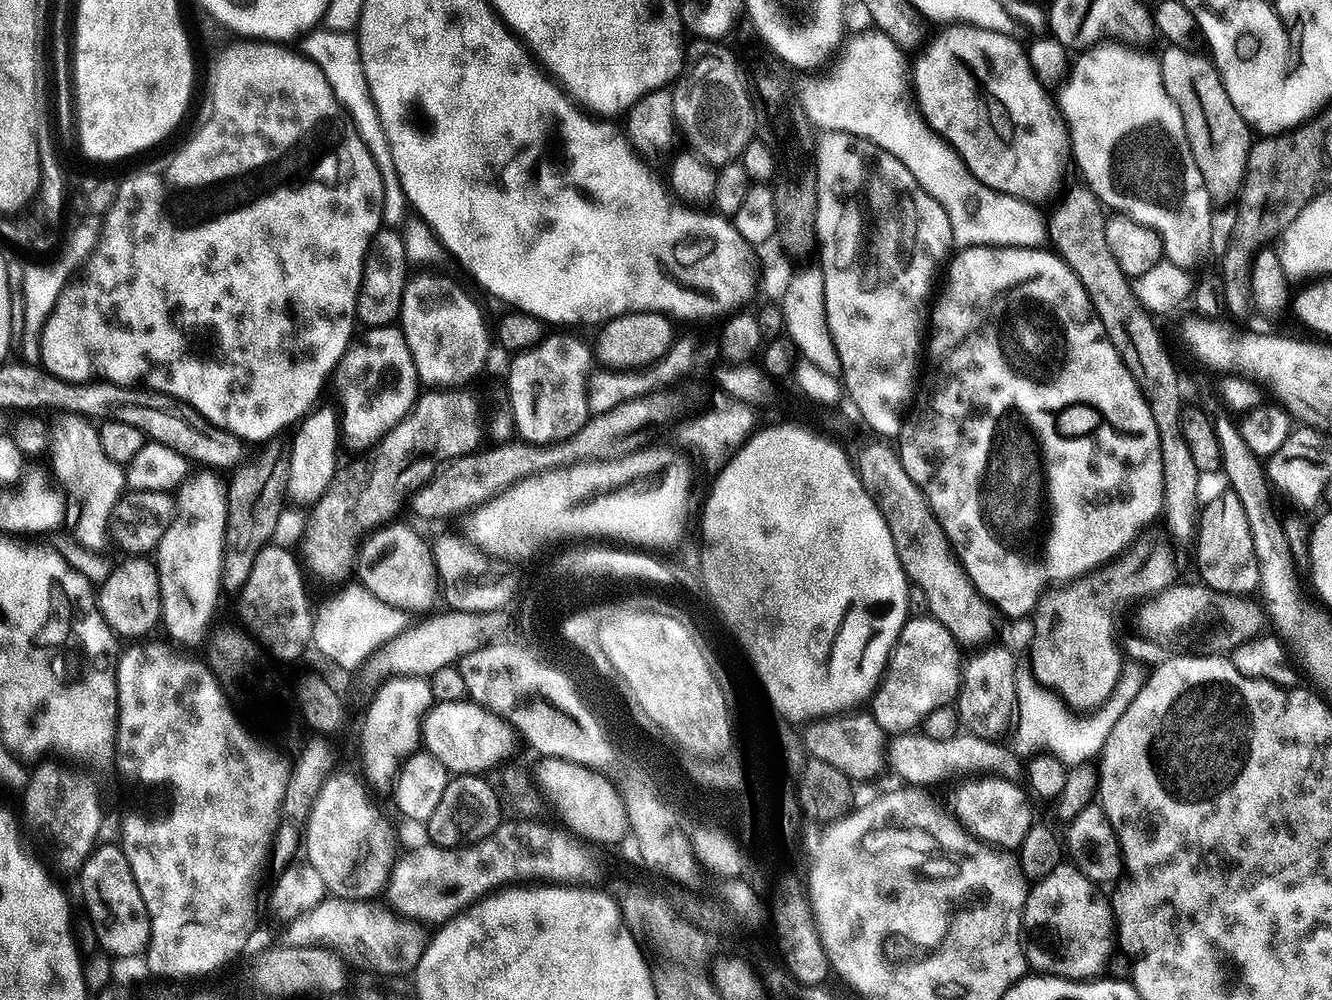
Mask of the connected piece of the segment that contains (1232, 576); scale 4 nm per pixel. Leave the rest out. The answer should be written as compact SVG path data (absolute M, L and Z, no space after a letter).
M1235 495L1220 496L1208 505L1203 505L1198 516L1196 540L1196 564L1200 567L1199 579L1215 592L1226 592L1234 596L1252 594L1259 589L1260 571L1256 561L1256 550L1242 502Z

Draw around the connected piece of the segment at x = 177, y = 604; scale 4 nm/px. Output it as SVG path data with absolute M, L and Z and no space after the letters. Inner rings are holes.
M200 470L200 473L189 475L188 479L175 489L174 501L176 503L176 512L170 522L166 534L162 534L162 538L158 542L154 553L154 563L156 566L156 573L158 574L158 582L160 583L160 619L162 621L162 628L168 631L167 639L180 644L198 644L202 640L205 641L206 632L204 630L208 626L212 615L216 612L216 599L219 598L220 592L222 593L222 577L224 575L224 531L226 530L226 518L228 511L226 510L226 498L228 497L228 489L223 479L219 480L217 473L212 470Z

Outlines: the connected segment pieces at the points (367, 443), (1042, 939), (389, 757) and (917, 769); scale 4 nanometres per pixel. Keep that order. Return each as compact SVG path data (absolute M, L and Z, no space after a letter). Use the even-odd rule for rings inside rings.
M389 326L386 328L368 328L361 331L358 338L353 339L344 351L335 369L330 376L330 384L336 387L336 400L340 403L338 407L338 436L348 448L360 448L356 450L368 450L373 444L380 443L384 436L402 418L406 418L408 413L416 407L416 398L421 391L420 379L414 370L414 358L406 346L404 330L399 326Z
M1061 862L1029 887L1024 907L1023 927L1030 941L1026 948L1029 965L1043 973L1062 976L1065 980L1096 978L1107 969L1118 933L1109 897L1107 895L1104 897L1099 891L1103 892L1088 877L1087 872L1077 868L1071 862Z
M393 676L383 681L371 696L360 724L359 771L373 793L391 793L400 767L421 747L424 716L434 703L432 691L423 676Z
M913 730L896 734L886 744L886 764L901 776L908 786L932 786L943 780L960 778L983 778L987 775L999 776L1002 780L1019 781L1025 775L1026 768L1021 757L1013 754L1011 747L995 744L984 736L961 734L954 738L939 740L930 738Z

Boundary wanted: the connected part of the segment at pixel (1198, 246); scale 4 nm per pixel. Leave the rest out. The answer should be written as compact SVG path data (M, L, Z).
M1101 42L1094 48L1083 49L1080 56L1071 61L1070 71L1063 84L1058 89L1058 107L1064 115L1064 121L1068 127L1068 143L1072 146L1071 159L1080 167L1084 175L1083 183L1090 191L1098 197L1105 209L1116 214L1123 214L1134 218L1134 222L1142 222L1148 228L1160 233L1162 246L1164 247L1164 259L1169 260L1174 266L1197 270L1208 260L1212 252L1212 208L1214 201L1206 190L1206 182L1202 182L1202 170L1194 162L1194 154L1190 154L1190 146L1186 138L1186 126L1182 122L1182 114L1178 106L1174 106L1174 98L1166 94L1166 86L1162 86L1162 74L1160 73L1160 62L1155 55L1147 56L1147 51L1136 46L1129 46L1119 42Z

